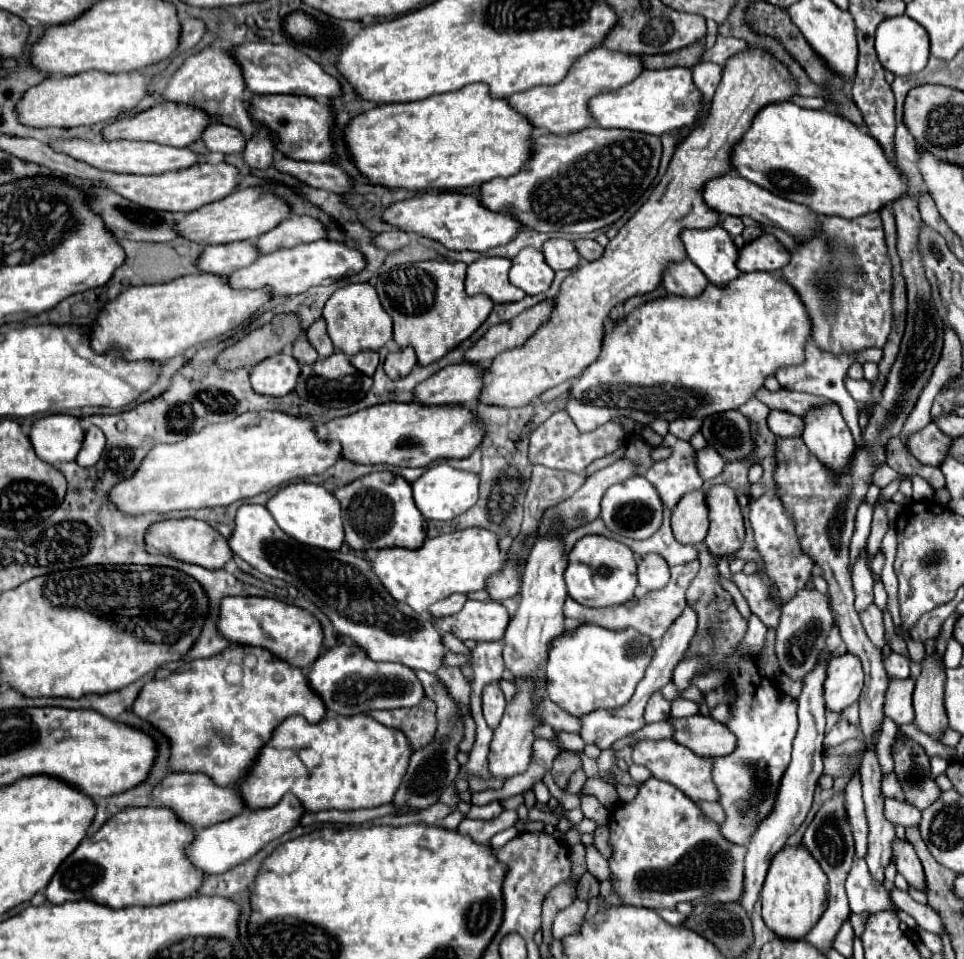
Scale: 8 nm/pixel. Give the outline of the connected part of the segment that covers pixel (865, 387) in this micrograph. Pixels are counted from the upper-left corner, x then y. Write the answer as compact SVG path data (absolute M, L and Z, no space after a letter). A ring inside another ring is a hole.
M845 378L845 386L847 386L849 394L855 396L855 400L859 404L869 404L871 402L871 388L869 388L869 382L867 380L851 380L851 378Z

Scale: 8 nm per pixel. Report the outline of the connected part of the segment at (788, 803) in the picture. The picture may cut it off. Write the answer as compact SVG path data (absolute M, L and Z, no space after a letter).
M817 664L815 670L805 678L803 682L803 692L799 696L799 730L793 742L793 760L783 776L781 782L781 790L777 794L777 806L773 808L773 814L769 818L765 818L765 822L761 822L761 828L757 830L757 834L753 834L749 846L747 846L747 856L745 856L745 882L743 882L743 894L739 904L751 912L767 868L771 864L771 858L775 856L775 852L779 852L787 838L803 824L809 808L811 808L811 800L813 800L813 790L817 786L819 776L823 774L823 734L825 734L825 702L821 698L821 682L825 678L825 666L827 664Z

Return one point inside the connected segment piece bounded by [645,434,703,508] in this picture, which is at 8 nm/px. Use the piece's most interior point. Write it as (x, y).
(677, 475)

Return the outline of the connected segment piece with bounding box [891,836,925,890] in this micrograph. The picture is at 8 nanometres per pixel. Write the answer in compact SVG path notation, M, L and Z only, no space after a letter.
M895 836L893 840L893 858L891 858L897 866L897 872L905 876L905 880L913 886L917 886L919 890L925 890L925 874L923 874L923 866L911 846L911 842L901 840Z

